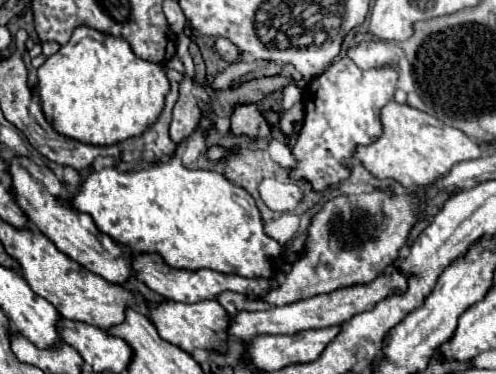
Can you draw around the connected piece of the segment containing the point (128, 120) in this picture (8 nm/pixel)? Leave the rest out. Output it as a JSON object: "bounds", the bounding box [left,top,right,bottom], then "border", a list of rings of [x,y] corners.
{"bounds":[39,26,169,146],"border":[[[79,26],[61,50],[39,68],[41,110],[61,136],[83,144],[111,146],[149,128],[163,110],[169,80],[161,64],[141,60],[123,38]]]}

